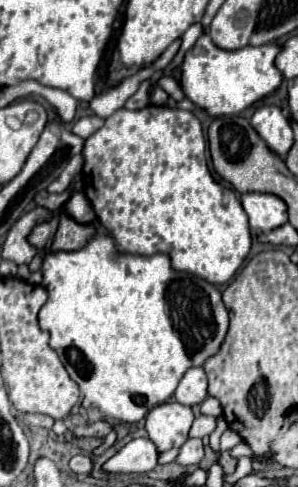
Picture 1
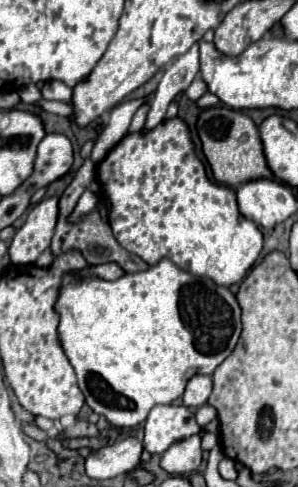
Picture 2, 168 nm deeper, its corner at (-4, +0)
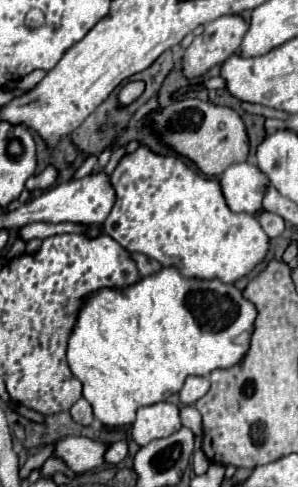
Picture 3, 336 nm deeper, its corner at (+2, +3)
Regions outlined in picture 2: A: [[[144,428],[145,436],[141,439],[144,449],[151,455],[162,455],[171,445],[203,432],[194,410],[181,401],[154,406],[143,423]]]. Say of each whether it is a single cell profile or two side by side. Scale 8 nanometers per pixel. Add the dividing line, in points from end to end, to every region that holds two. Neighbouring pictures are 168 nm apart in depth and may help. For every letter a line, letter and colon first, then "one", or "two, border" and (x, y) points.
A: one

